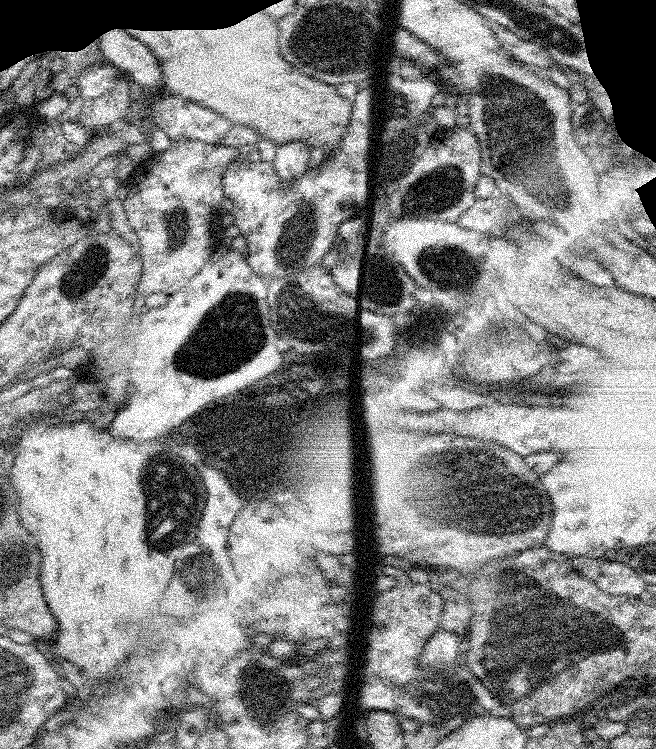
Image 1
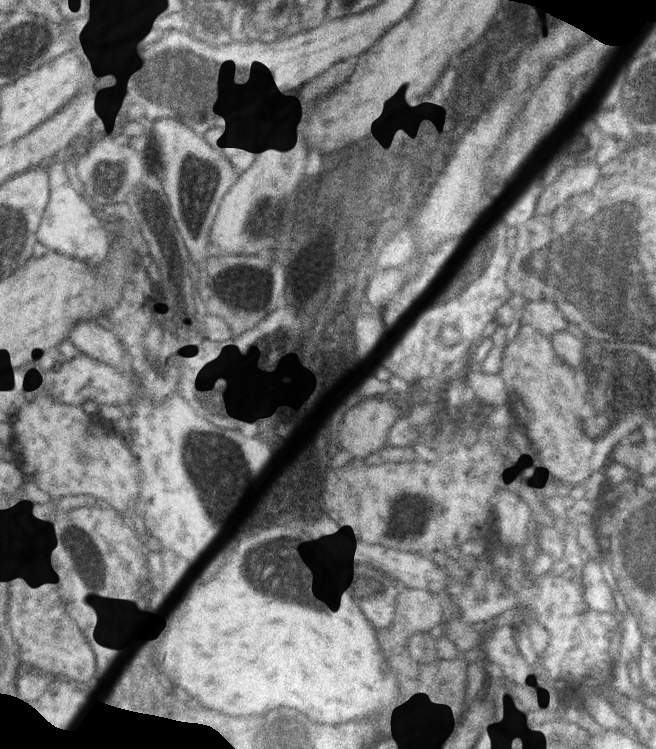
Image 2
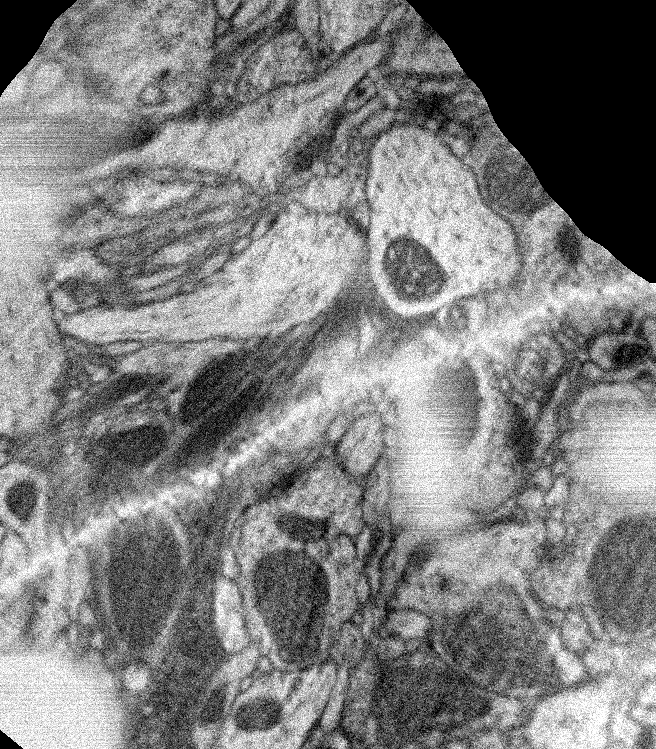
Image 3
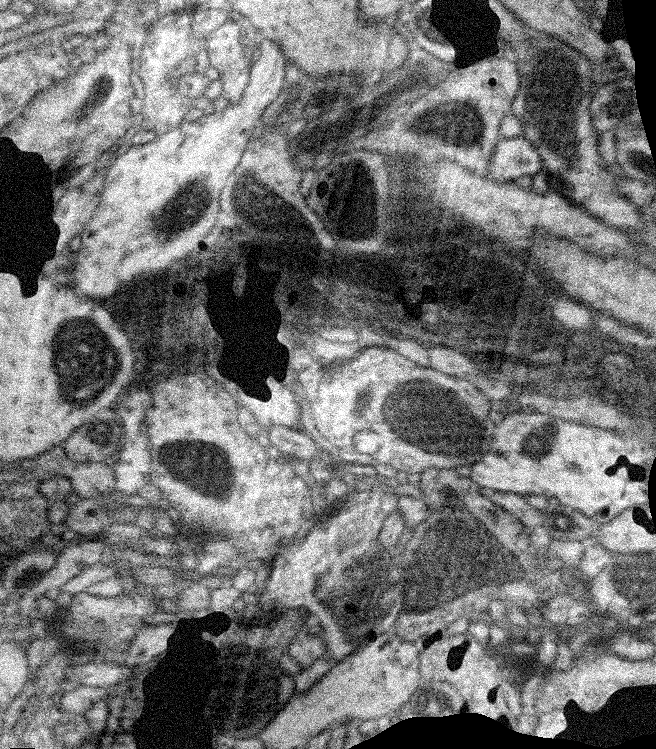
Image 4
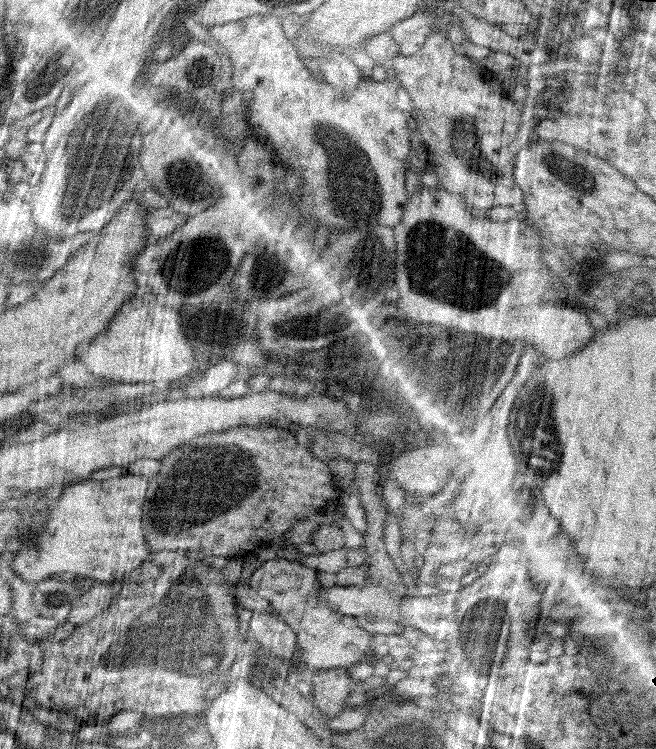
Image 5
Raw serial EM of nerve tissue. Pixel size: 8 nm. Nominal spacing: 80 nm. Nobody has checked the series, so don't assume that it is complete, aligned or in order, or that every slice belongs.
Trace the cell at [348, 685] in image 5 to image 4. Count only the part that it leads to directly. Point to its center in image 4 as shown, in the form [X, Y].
[309, 650]

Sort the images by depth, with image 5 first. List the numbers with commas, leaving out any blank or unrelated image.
5, 1, 2, 4, 3

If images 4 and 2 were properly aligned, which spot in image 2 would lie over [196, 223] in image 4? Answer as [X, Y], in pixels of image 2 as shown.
[240, 459]

